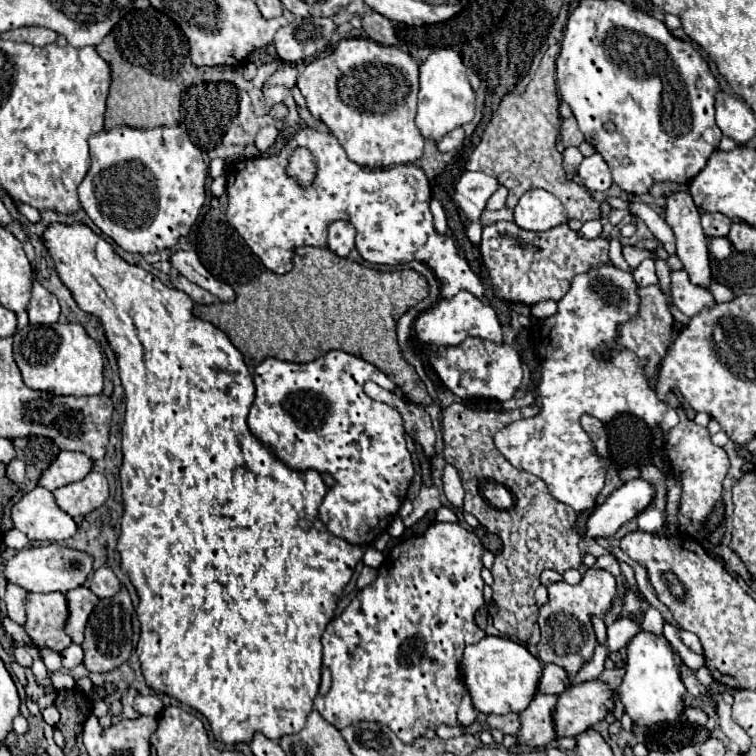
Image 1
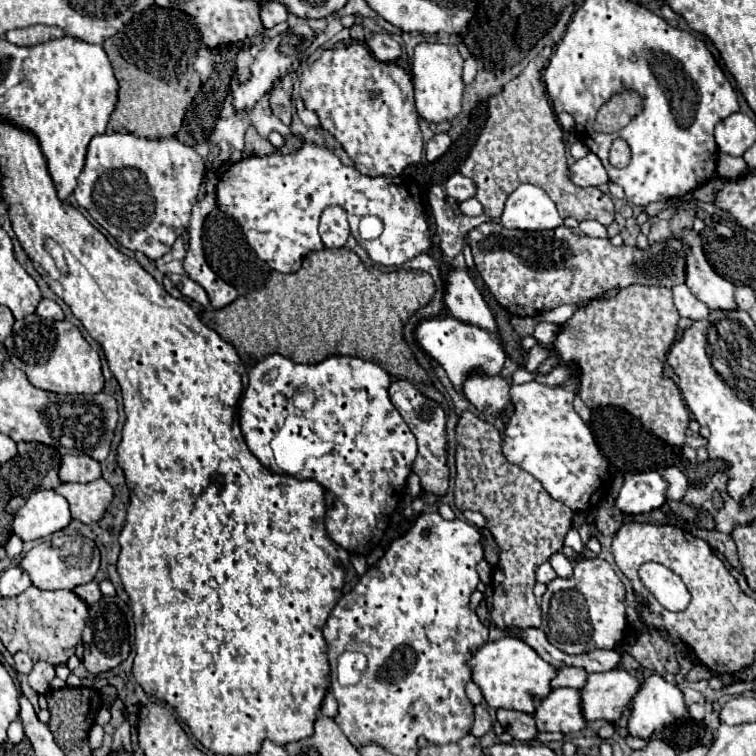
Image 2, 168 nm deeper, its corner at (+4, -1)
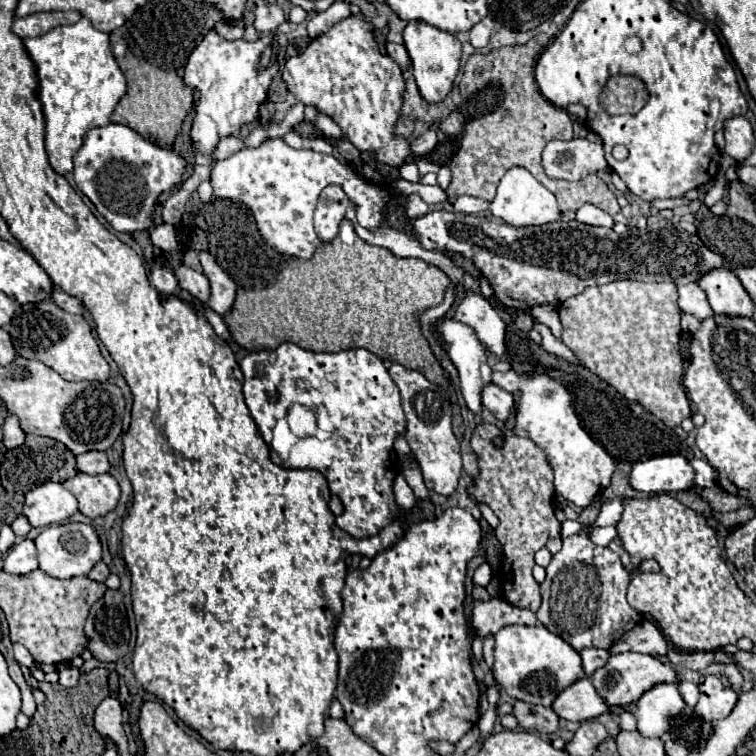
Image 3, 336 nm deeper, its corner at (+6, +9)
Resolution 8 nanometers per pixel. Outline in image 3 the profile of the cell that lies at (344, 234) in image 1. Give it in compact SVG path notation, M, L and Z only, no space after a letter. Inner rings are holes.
M327 186L321 192L315 210L315 232L323 242L329 242L337 236L339 222L345 218L347 208L349 208L349 198L339 186Z

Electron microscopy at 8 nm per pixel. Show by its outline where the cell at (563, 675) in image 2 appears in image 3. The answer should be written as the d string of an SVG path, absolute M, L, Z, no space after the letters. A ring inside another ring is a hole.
M599 648L581 650L581 666L583 666L585 676L591 676L597 668L605 666L607 658L609 658L609 652L607 650L599 650Z

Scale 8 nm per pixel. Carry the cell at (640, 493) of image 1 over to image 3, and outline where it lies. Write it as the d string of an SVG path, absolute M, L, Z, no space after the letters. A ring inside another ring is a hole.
M657 456L633 464L629 484L647 494L689 490L693 486L693 468L687 464L685 456Z

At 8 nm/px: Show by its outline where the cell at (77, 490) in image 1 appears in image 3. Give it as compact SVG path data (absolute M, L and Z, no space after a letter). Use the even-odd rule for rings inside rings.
M77 474L63 482L63 486L77 498L79 512L87 518L99 518L111 512L119 502L119 484L111 474Z

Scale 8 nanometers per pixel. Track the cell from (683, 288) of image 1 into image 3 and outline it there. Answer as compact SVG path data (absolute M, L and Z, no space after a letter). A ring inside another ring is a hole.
M691 282L691 284L677 286L677 294L679 294L679 308L683 312L689 312L699 320L705 320L705 318L713 316L713 310L707 302L707 296L697 284Z

